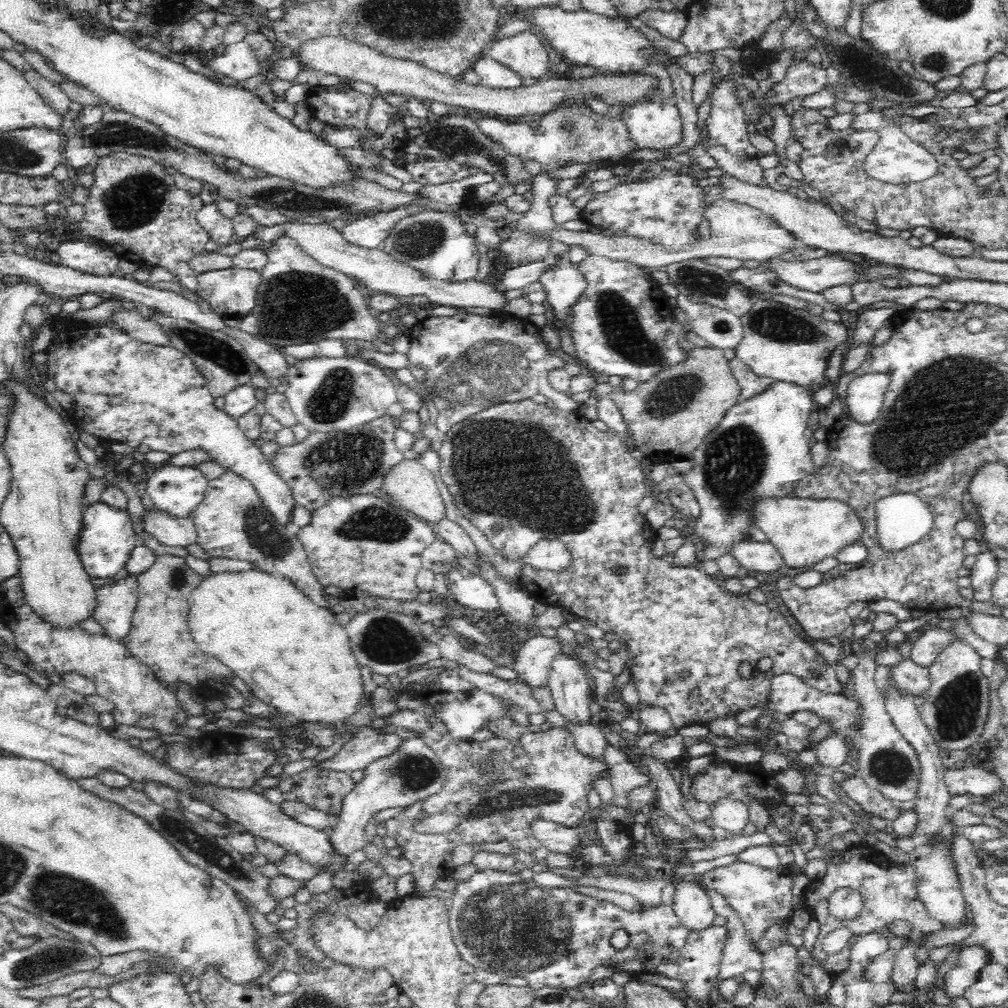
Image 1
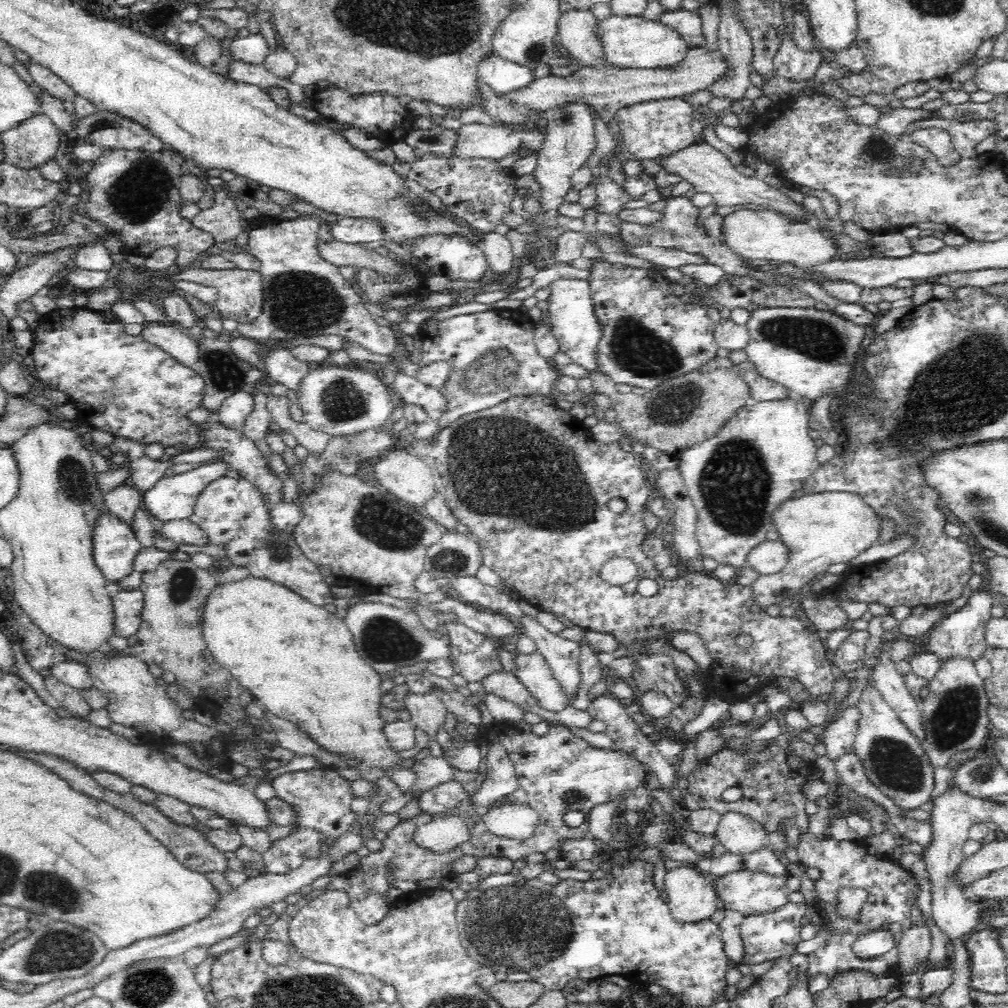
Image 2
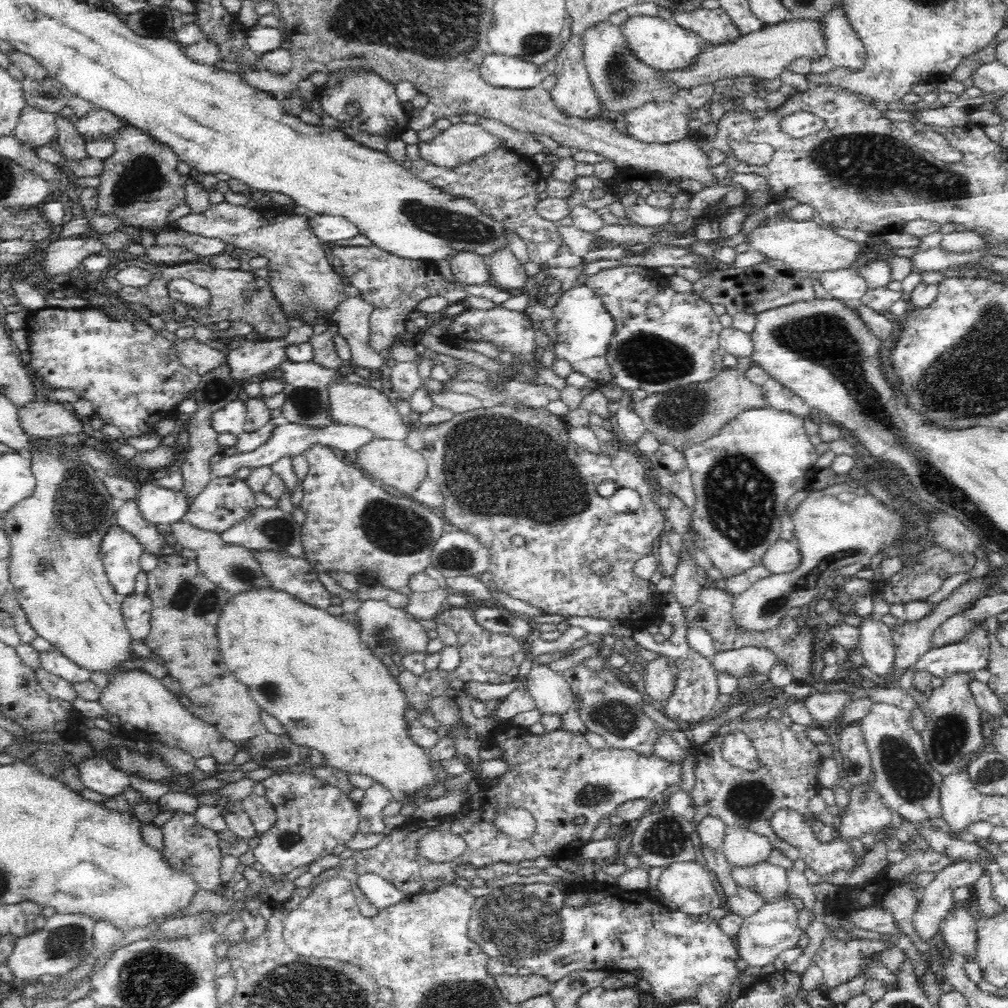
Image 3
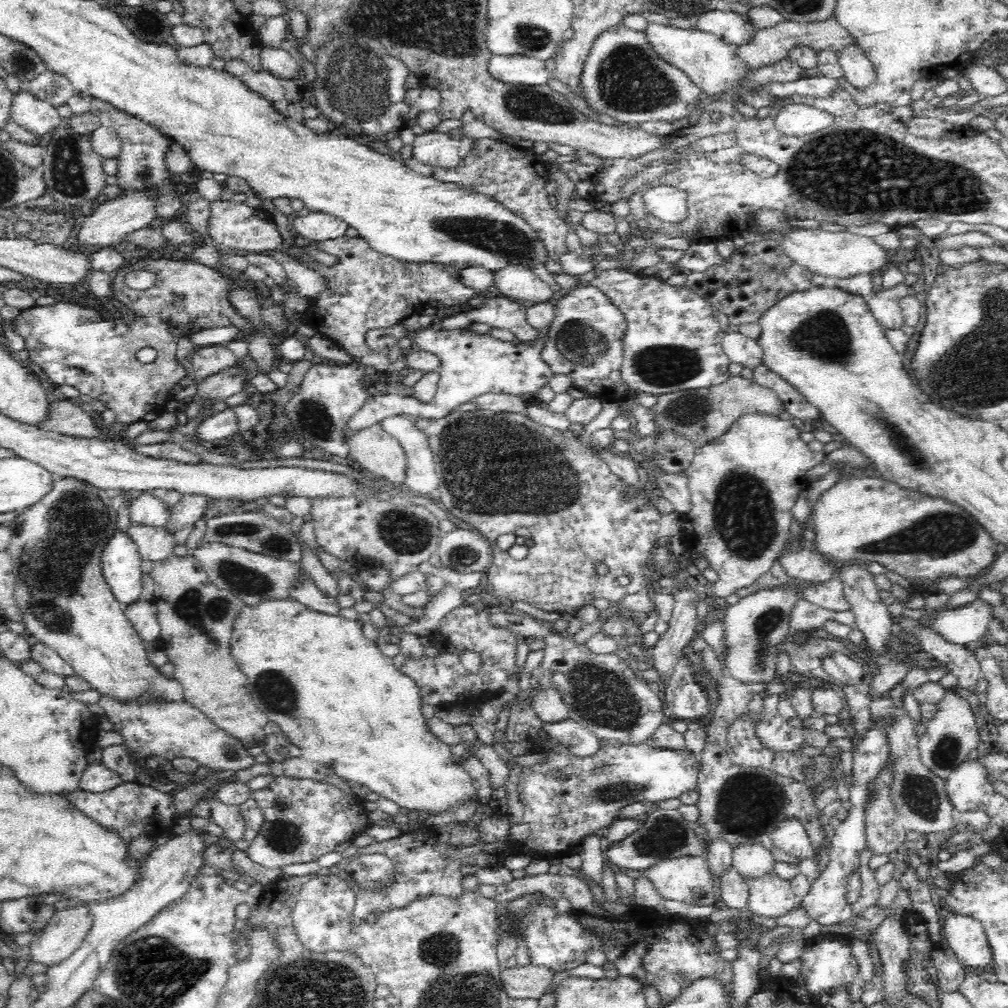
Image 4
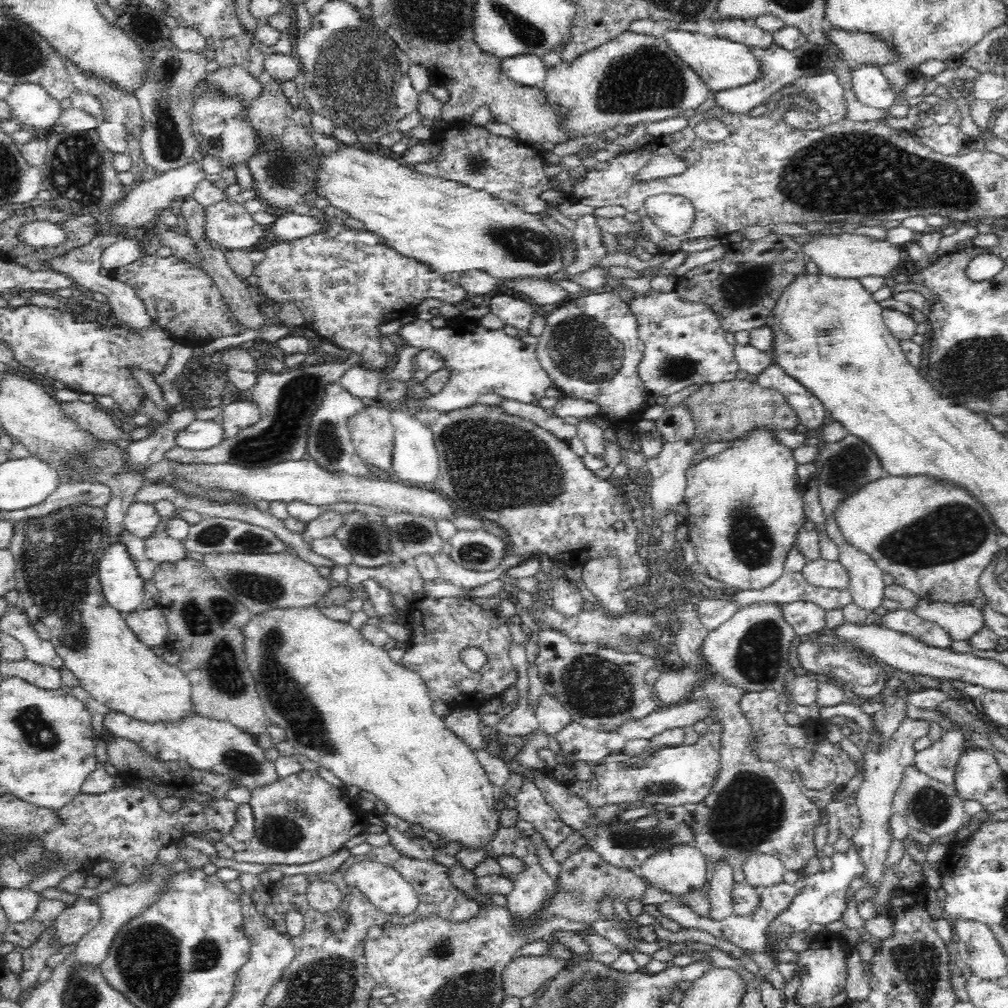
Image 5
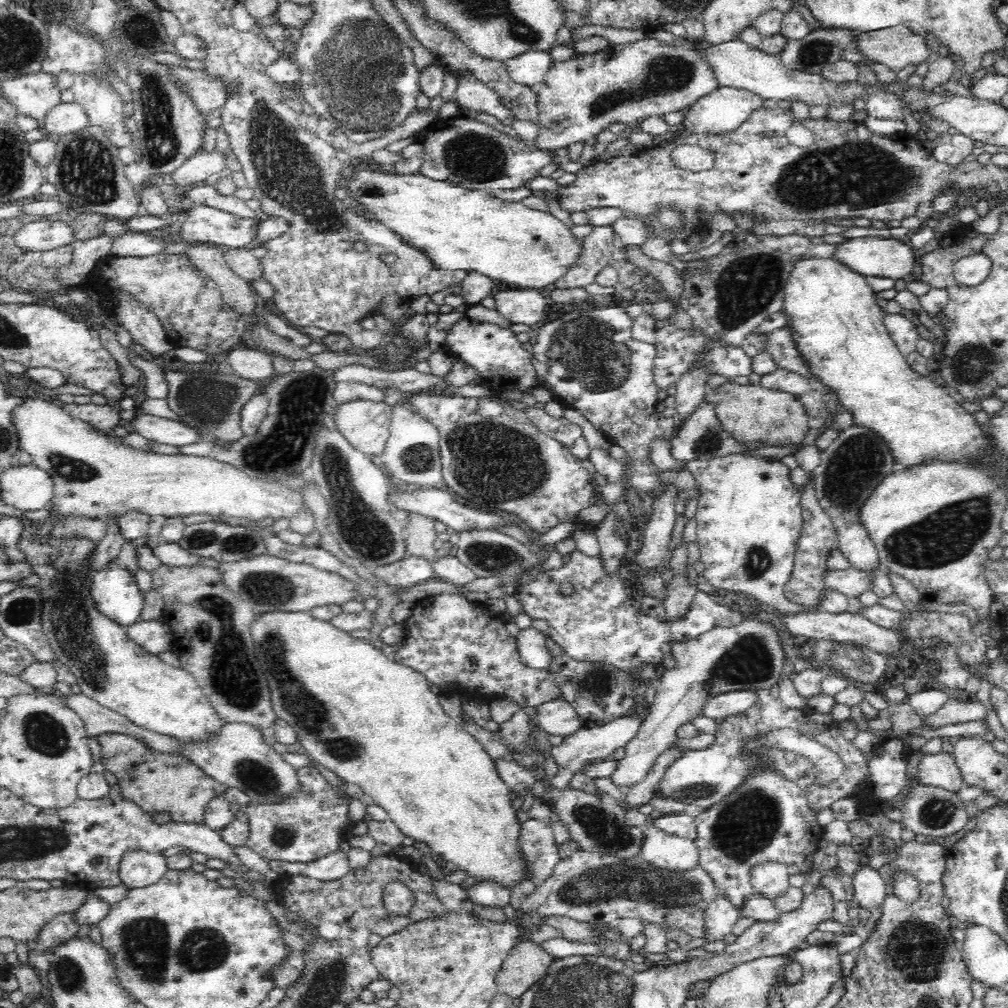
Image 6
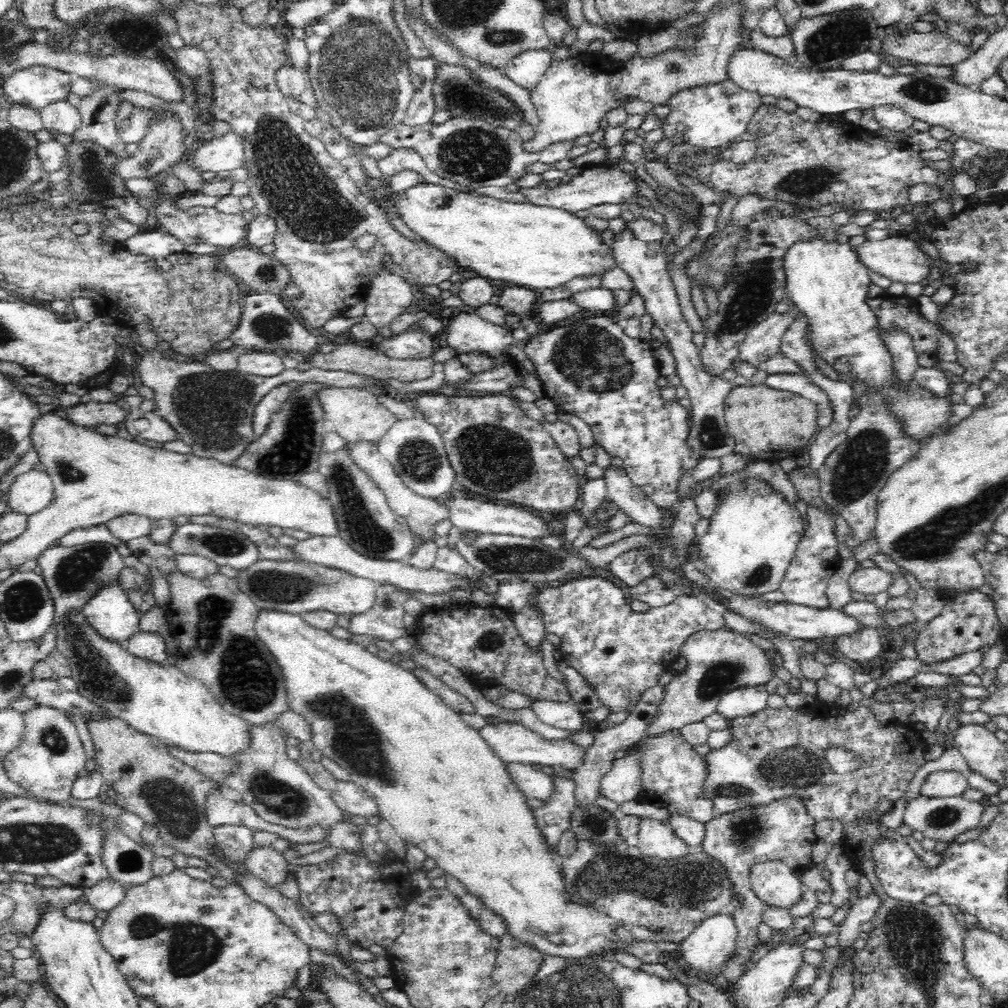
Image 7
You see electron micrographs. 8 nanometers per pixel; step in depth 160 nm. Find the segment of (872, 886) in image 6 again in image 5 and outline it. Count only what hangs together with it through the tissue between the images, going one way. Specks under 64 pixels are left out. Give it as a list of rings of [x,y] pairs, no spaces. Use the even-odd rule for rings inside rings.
[[[910,717],[901,723],[896,733],[889,742],[878,752],[872,753],[866,750],[864,756],[864,780],[856,792],[856,806],[860,812],[860,827],[852,836],[852,842],[859,851],[861,860],[867,869],[858,878],[863,878],[864,886],[878,886],[885,870],[884,862],[892,846],[892,830],[890,830],[893,810],[893,797],[901,784],[903,772],[910,764],[914,765],[915,740],[926,736],[934,722],[912,720]]]

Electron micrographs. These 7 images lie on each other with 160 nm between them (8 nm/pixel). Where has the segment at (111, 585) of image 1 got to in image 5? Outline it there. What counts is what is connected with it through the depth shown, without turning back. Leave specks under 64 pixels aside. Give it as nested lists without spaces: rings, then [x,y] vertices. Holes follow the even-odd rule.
[[[159,606],[136,609],[123,613],[127,625],[150,648],[164,646],[168,629],[167,620]]]

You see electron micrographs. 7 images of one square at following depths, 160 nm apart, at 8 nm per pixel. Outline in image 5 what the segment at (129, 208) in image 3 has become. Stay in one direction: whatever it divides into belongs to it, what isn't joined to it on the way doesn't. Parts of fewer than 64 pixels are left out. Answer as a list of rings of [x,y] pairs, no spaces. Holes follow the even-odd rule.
[[[67,60],[66,68],[72,75],[75,88],[95,98],[102,107],[101,118],[106,122],[120,123],[126,134],[134,140],[140,140],[144,134],[144,115],[135,96],[130,96],[121,90],[111,88],[108,84],[86,78],[77,68]]]

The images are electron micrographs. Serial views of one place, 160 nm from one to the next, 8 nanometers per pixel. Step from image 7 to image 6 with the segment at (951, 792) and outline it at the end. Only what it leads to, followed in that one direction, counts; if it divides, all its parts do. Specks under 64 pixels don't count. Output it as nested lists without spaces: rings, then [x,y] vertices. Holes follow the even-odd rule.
[[[948,752],[922,754],[918,762],[920,783],[944,788],[957,793],[962,783],[962,774],[955,762],[955,757]]]

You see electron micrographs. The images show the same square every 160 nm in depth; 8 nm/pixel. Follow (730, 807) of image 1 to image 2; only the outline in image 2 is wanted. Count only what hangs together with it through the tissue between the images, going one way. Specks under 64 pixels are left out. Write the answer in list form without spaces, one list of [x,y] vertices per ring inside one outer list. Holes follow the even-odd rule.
[[[736,811],[721,814],[715,836],[718,842],[732,854],[748,854],[756,852],[763,843],[768,832],[750,815]]]

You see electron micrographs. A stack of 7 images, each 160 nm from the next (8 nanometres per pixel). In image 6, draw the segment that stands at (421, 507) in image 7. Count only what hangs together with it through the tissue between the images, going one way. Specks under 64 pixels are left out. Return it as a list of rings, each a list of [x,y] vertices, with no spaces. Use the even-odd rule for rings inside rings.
[[[416,514],[408,516],[406,524],[408,524],[407,530],[410,530],[410,533],[405,539],[407,556],[421,558],[430,565],[438,558],[435,544],[438,533],[435,531],[435,522]]]

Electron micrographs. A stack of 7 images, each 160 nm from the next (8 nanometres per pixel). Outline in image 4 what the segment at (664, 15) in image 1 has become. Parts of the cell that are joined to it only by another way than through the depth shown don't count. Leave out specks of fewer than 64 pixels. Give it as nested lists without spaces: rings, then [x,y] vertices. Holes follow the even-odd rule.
[[[718,9],[706,11],[692,19],[693,28],[714,34],[720,41],[728,45],[742,45],[752,40],[756,28],[733,10],[723,12]]]

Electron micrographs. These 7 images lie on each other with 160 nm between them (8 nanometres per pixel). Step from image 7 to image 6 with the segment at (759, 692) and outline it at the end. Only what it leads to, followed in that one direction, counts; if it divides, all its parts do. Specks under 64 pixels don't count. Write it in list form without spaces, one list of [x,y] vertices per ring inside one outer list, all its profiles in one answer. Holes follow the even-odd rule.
[[[750,690],[715,694],[701,704],[700,716],[719,721],[734,714],[742,714],[755,700],[756,695]]]

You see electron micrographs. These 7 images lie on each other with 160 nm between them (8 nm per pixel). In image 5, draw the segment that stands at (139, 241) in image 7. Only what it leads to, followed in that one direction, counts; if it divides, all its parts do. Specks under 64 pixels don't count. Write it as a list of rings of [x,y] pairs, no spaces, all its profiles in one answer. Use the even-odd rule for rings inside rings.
[[[118,238],[114,244],[110,244],[101,255],[101,267],[103,273],[110,275],[132,262],[136,262],[144,254],[144,245],[139,245],[135,239]]]

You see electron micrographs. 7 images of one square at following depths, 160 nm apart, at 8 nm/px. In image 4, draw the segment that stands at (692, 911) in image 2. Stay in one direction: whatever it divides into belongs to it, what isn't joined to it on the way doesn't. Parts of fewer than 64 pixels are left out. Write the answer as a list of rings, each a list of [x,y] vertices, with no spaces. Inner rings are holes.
[[[681,857],[664,860],[664,862],[652,866],[648,871],[629,869],[626,873],[633,880],[636,880],[640,877],[640,874],[644,873],[652,881],[660,896],[666,900],[696,904],[696,906],[712,906],[720,903],[720,897],[714,891],[713,874],[709,870],[707,860],[702,857]]]

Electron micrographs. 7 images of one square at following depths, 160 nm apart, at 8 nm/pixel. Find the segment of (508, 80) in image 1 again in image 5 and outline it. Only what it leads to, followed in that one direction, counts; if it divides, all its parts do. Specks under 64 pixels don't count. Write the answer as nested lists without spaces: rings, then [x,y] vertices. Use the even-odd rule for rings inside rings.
[[[519,54],[501,59],[502,72],[518,84],[544,88],[548,72],[543,57],[537,54]]]

